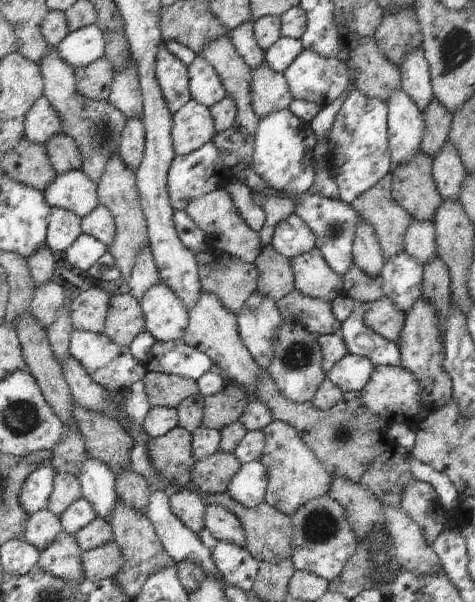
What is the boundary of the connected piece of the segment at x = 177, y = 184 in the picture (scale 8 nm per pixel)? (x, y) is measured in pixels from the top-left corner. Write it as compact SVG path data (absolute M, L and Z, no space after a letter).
M209 141L188 155L176 155L167 173L167 192L174 211L184 211L192 201L218 189L228 178L218 148Z

